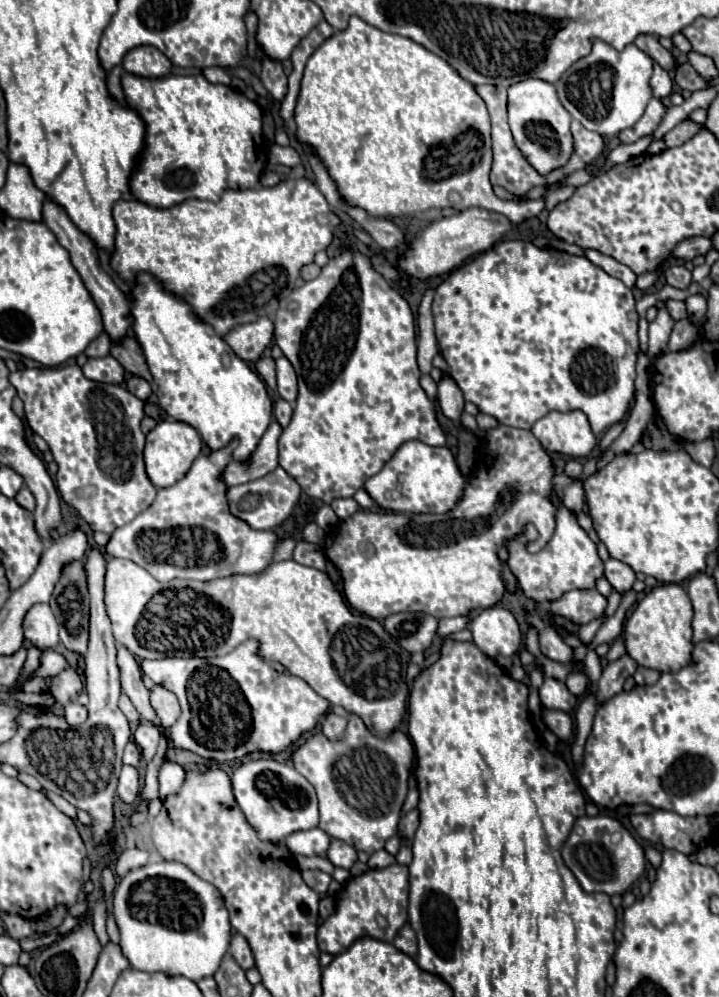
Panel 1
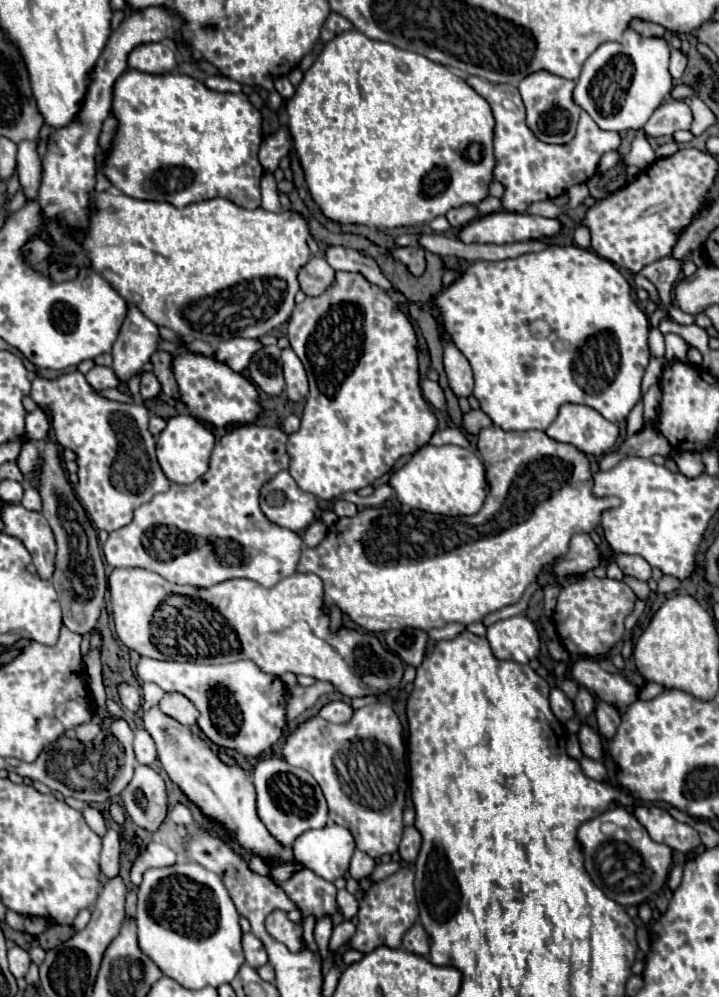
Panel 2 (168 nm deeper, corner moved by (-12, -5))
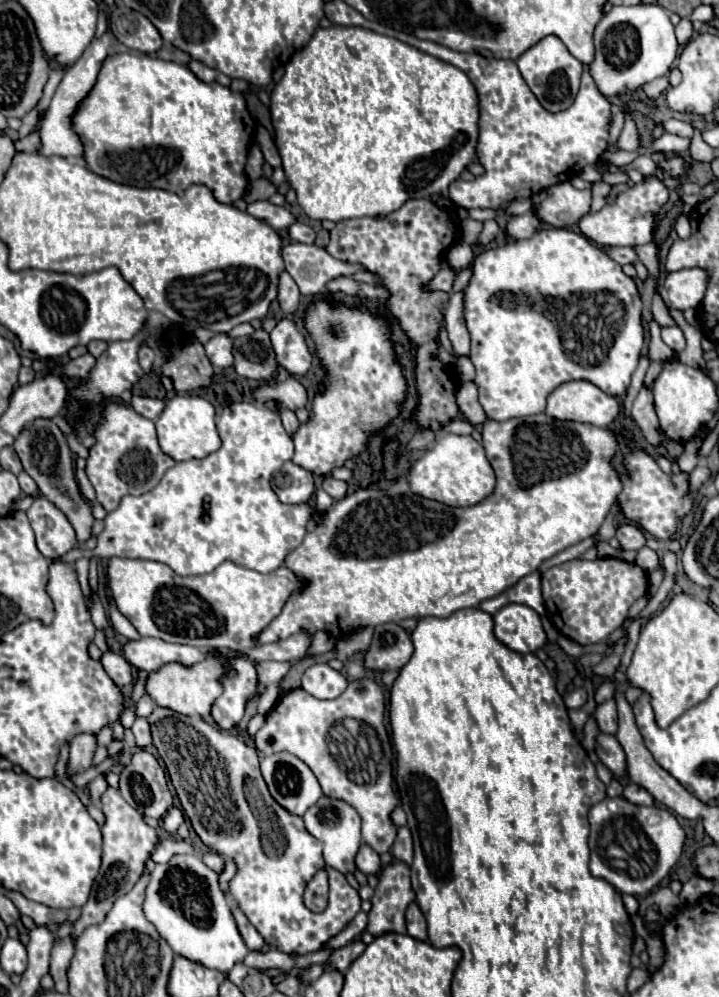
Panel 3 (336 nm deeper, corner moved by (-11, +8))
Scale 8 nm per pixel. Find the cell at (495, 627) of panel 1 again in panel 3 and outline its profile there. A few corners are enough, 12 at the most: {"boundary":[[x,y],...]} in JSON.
{"boundary":[[528,605],[494,613],[494,635],[518,653],[546,643]]}

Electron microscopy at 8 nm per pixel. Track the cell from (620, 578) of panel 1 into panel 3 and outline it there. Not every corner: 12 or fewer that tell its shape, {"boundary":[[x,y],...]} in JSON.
{"boundary":[[620,525],[616,539],[624,551],[640,551],[646,545],[636,525]]}

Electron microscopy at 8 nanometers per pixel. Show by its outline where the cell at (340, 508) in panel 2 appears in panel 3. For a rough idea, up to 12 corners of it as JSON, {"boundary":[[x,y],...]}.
{"boundary":[[324,477],[322,489],[334,497],[342,499],[348,491],[344,481],[334,477]]}

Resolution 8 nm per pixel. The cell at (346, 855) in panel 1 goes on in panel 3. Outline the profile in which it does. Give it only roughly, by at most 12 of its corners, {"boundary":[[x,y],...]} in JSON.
{"boundary":[[362,843],[356,853],[356,867],[364,875],[380,871],[380,857]]}

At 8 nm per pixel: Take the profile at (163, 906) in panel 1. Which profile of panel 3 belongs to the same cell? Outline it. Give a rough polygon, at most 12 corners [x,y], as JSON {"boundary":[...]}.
{"boundary":[[200,855],[156,865],[144,915],[174,955],[244,961],[218,873]]}

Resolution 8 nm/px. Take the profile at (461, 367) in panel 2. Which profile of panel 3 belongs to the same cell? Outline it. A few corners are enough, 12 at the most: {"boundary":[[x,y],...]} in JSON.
{"boundary":[[462,293],[446,305],[448,339],[458,357],[470,355],[470,337],[462,315]]}

